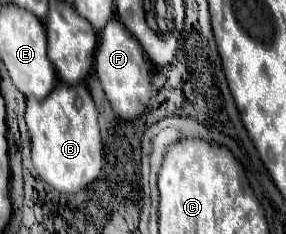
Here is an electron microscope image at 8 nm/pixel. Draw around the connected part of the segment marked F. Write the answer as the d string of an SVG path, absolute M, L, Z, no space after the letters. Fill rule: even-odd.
M119 18L109 20L101 32L99 48L95 54L95 70L117 116L133 120L147 108L151 98L151 78L149 78L151 62L145 60L143 48L139 46L139 42L135 42L135 36L127 32Z

